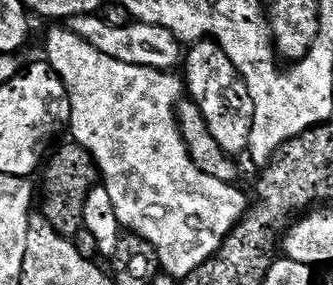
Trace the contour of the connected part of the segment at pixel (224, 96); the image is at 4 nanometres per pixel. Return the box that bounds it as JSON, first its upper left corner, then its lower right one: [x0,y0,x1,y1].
[186,37,254,156]

